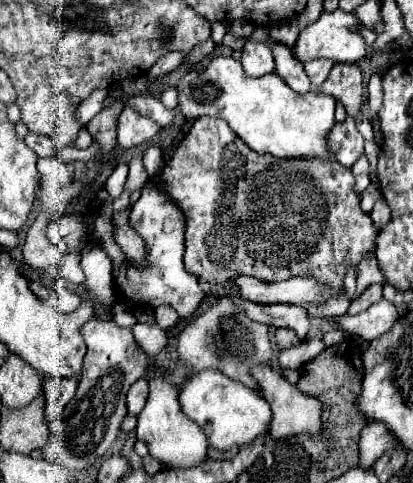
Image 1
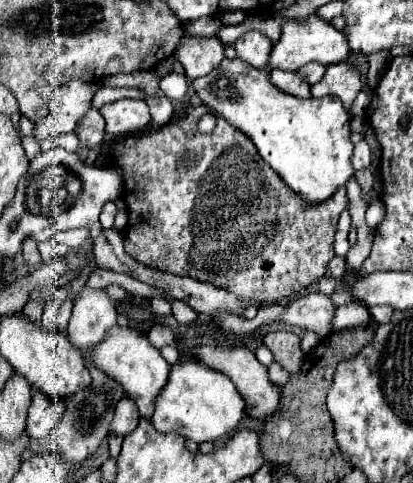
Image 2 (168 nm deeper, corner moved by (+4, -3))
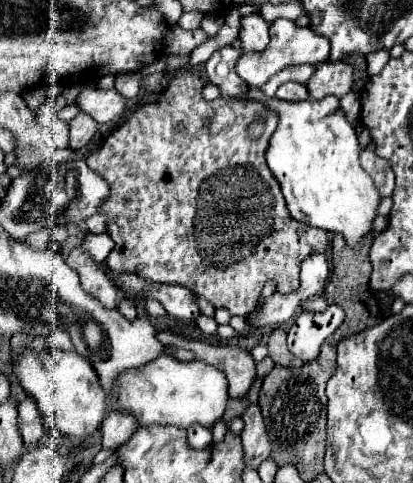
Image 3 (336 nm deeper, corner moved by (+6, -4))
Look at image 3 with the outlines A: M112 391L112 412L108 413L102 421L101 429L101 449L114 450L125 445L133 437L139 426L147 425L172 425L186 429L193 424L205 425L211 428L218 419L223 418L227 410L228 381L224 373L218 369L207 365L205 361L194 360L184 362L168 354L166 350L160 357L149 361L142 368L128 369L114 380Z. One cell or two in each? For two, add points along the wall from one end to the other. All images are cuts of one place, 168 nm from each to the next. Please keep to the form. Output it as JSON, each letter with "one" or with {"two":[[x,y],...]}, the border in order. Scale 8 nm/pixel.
{"A":{"two":[[112,410],[128,412],[139,425]]}}

